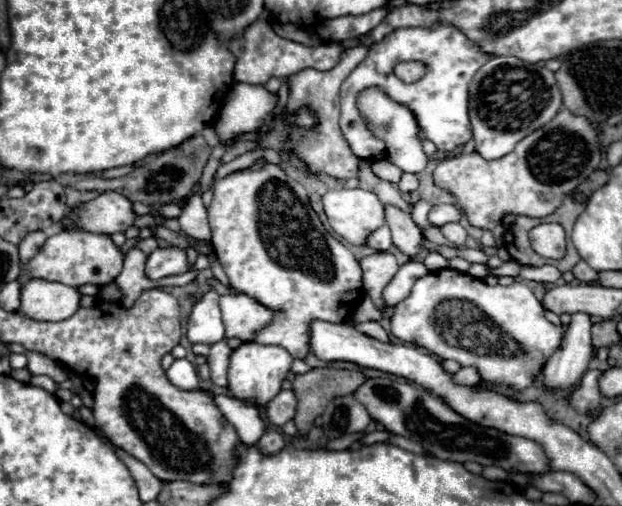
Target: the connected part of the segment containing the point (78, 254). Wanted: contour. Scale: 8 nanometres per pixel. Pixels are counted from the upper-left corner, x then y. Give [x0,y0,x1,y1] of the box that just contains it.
[19,231,125,287]

